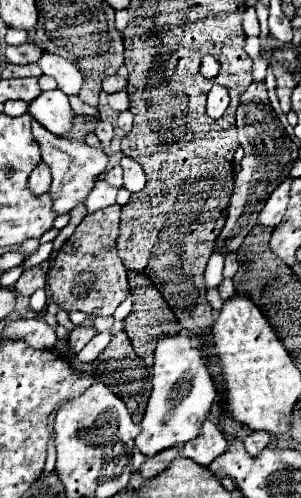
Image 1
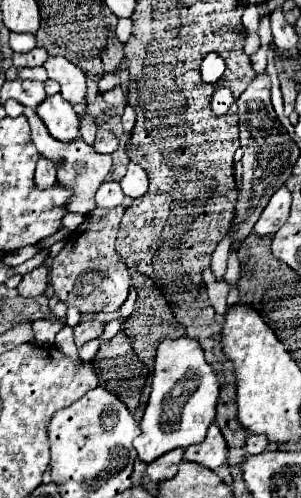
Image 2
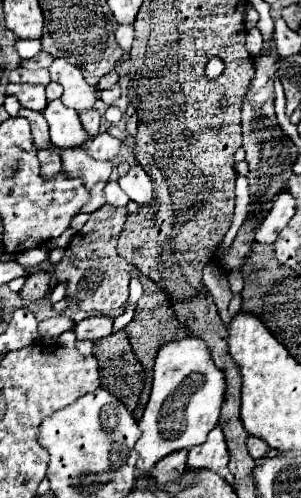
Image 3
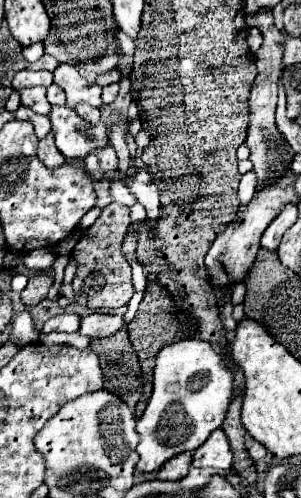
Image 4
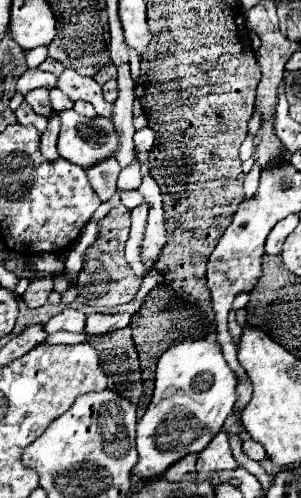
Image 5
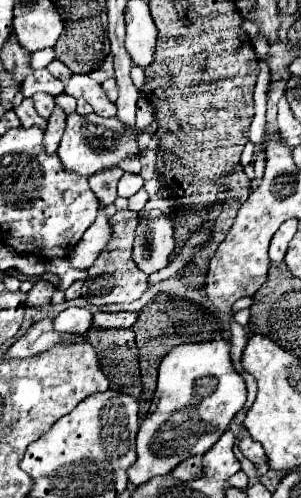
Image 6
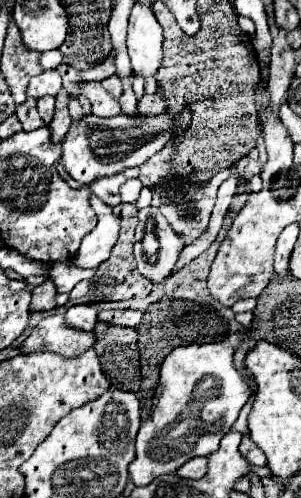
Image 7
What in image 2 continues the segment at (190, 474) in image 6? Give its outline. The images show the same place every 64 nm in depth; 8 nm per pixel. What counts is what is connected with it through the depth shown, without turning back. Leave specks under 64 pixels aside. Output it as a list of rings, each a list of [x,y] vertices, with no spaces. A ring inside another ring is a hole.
[[[176,448],[176,450],[172,450],[172,452],[166,452],[164,456],[156,458],[152,464],[146,466],[148,478],[150,478],[152,482],[160,482],[160,480],[172,478],[172,476],[176,474],[176,466],[178,466],[178,462],[182,460],[182,456],[184,456],[184,450]]]

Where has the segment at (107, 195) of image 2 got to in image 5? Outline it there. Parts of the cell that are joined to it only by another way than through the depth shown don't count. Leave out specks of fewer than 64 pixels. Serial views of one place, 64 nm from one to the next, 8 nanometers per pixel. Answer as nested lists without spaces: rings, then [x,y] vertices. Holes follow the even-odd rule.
[[[118,190],[118,194],[120,194],[122,204],[124,204],[126,208],[130,208],[130,210],[142,204],[142,198],[140,198],[138,190],[130,190],[130,192],[126,192],[126,190]]]

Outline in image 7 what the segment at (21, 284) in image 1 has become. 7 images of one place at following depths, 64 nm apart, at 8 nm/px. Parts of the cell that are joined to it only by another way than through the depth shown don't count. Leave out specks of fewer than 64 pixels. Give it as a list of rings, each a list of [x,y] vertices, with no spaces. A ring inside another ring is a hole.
[[[52,280],[42,282],[40,286],[36,286],[36,288],[32,290],[30,310],[32,310],[32,312],[40,312],[40,310],[52,310],[52,308],[56,308],[54,296],[56,296],[56,286],[54,286],[54,282],[52,282]]]

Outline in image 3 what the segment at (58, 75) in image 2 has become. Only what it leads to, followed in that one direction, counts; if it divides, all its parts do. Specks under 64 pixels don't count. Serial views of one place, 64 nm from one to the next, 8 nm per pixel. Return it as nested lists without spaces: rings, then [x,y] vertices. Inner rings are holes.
[[[56,58],[48,70],[52,80],[62,84],[64,88],[64,94],[62,94],[64,106],[74,110],[86,110],[86,108],[92,108],[92,104],[98,100],[98,90],[92,88],[84,80],[80,68],[70,64],[66,58]]]

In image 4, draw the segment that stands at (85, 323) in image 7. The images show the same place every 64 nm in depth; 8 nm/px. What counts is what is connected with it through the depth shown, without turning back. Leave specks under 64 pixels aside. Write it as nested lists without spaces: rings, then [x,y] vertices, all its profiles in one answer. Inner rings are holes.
[[[64,312],[60,316],[50,318],[44,326],[42,332],[76,332],[80,328],[80,316]]]

